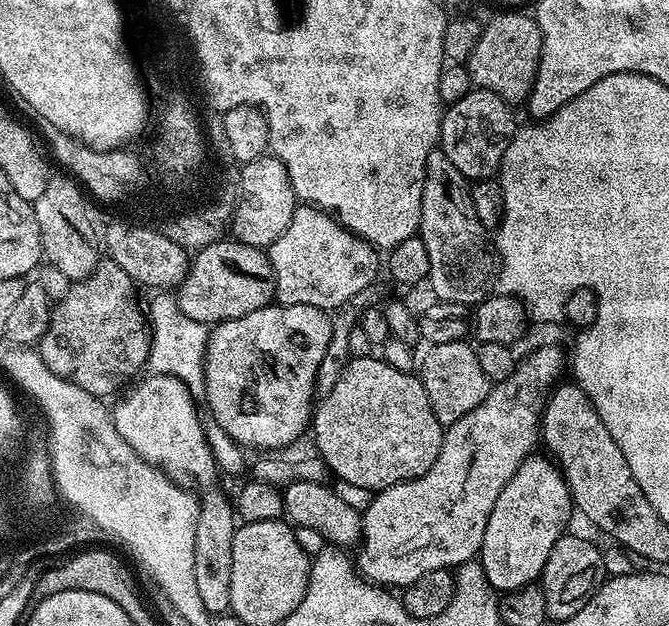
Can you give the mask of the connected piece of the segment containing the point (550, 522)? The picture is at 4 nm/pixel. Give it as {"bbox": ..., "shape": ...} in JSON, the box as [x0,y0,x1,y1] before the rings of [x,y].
{"bbox":[478,454,574,594],"shape":[[[529,454],[514,470],[510,482],[502,486],[502,494],[498,494],[498,502],[494,502],[494,510],[490,510],[490,518],[486,522],[486,534],[482,534],[482,546],[478,563],[484,571],[484,578],[489,588],[500,594],[507,594],[525,588],[526,585],[539,581],[540,571],[554,550],[554,542],[565,535],[568,519],[574,516],[572,496],[564,482],[564,475],[547,455]]]}

